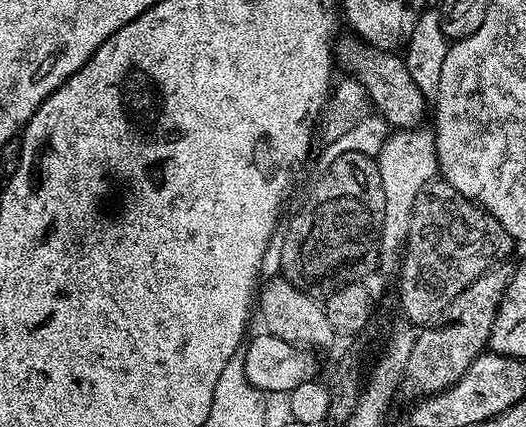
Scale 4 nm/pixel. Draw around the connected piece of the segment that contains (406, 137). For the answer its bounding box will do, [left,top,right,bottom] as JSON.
[377,128,439,270]

